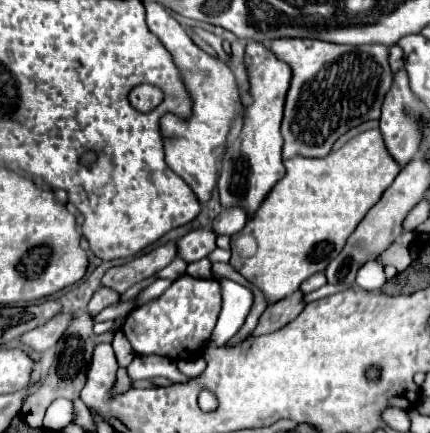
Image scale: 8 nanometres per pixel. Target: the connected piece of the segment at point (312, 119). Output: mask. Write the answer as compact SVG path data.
M275 38L275 42L269 42L269 48L293 70L281 124L285 160L293 156L327 156L333 142L347 130L379 118L383 98L393 82L387 46L347 46L309 38Z

